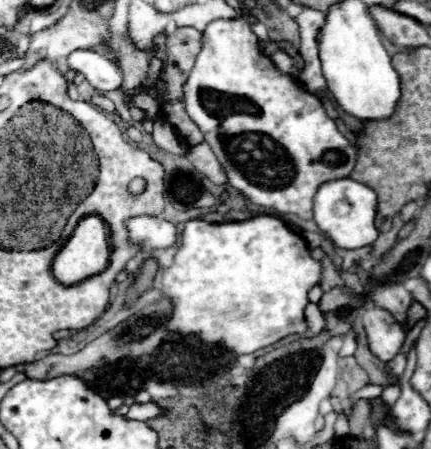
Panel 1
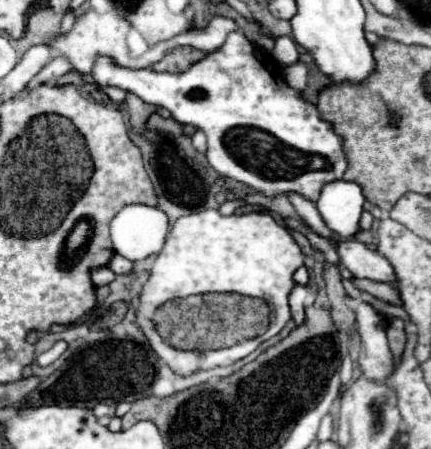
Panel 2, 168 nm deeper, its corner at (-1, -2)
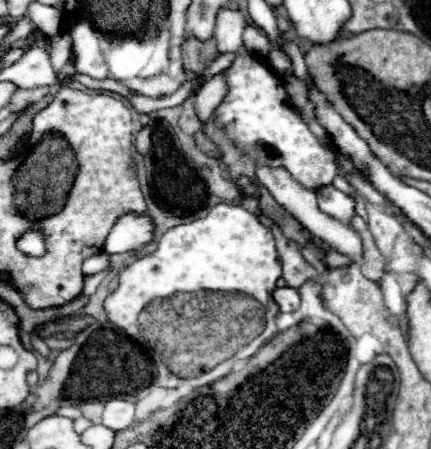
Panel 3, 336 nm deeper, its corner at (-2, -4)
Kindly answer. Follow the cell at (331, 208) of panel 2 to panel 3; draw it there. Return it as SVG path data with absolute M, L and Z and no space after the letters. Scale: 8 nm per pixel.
M321 186L317 190L317 200L321 212L327 216L333 216L335 220L341 220L343 224L351 226L351 218L355 216L355 200L353 196L337 190L335 186Z

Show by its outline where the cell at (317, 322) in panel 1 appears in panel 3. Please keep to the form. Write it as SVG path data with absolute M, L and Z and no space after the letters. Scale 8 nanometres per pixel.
M277 288L273 292L273 298L275 302L281 306L281 312L295 312L301 304L301 296L299 296L299 290L297 288Z

